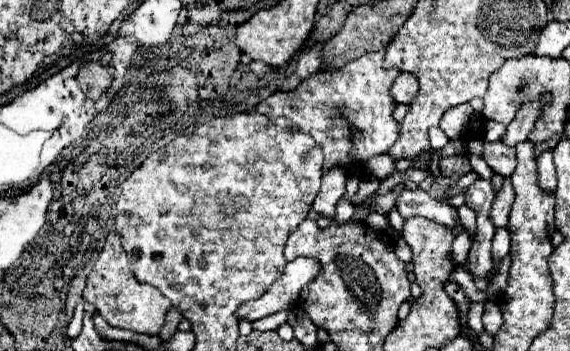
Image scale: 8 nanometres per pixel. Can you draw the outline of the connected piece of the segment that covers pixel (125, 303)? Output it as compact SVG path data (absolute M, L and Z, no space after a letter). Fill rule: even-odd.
M111 231L105 239L105 247L99 253L99 259L93 271L87 277L87 285L83 291L83 299L99 311L99 315L111 325L119 329L129 329L145 335L159 335L165 325L165 315L173 307L173 303L157 289L145 283L137 283L135 275L131 275L127 253L123 251L121 239L115 231Z

